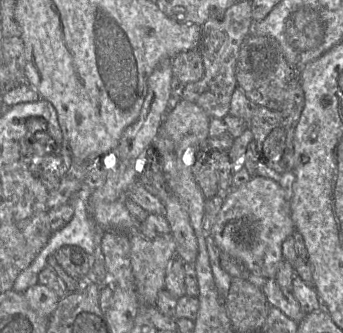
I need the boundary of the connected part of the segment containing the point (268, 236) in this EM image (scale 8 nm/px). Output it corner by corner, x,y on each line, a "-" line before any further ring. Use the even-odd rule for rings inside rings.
255,175
244,185
225,194
212,237
220,251
241,262
250,273
271,279
276,278
284,261
283,242
294,232
291,199
286,197
278,182

